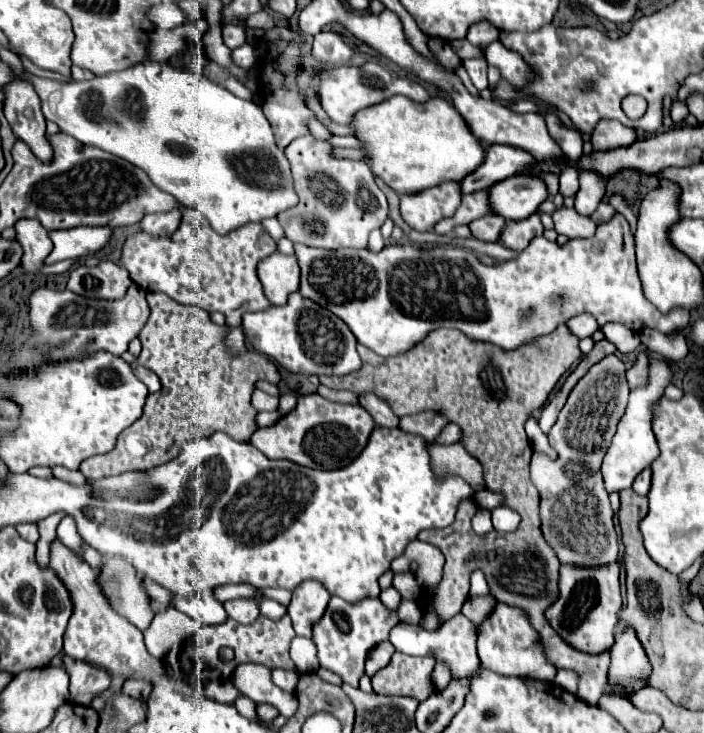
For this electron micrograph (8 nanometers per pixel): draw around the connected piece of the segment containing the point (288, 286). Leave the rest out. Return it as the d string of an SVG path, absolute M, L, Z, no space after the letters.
M273 253L265 257L257 267L257 275L271 305L285 305L289 293L299 289L299 265L295 255Z

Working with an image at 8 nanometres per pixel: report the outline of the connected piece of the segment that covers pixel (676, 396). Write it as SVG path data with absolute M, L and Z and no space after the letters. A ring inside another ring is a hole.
M651 357L649 359L649 379L645 385L641 387L635 387L629 395L629 405L627 405L627 411L623 415L623 419L619 421L619 427L617 427L617 433L613 437L613 443L611 447L607 449L607 455L603 459L603 479L605 479L605 487L607 491L611 493L611 505L613 505L613 511L619 509L619 489L629 489L637 477L637 473L641 473L645 467L651 465L651 461L659 455L659 447L657 447L657 441L655 441L655 435L653 435L653 429L651 429L651 423L655 419L655 405L659 403L659 399L664 395L671 400L679 400L683 397L684 392L675 386L673 383L673 369L667 365L667 361L663 359L655 359Z

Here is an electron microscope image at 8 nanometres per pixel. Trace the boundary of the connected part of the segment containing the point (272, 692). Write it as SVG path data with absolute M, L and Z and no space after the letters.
M245 663L237 667L233 673L233 685L255 703L269 703L277 707L283 717L291 717L297 711L298 701L295 695L273 685L271 671L263 665Z

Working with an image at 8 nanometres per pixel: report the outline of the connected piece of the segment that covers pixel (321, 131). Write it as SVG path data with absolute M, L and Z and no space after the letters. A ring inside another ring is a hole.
M315 117L309 121L309 129L311 129L311 133L313 133L313 137L317 137L317 139L323 139L323 141L327 141L327 139L331 139L333 137L333 133L325 127L325 125L321 125Z

